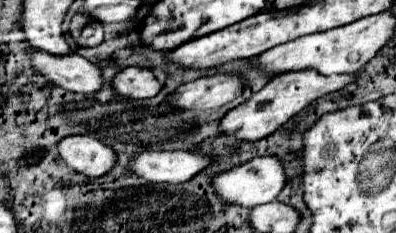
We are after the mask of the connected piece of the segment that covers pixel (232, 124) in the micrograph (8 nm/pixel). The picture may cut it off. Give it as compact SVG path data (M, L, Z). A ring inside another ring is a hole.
M304 69L304 71L292 71L292 73L278 73L274 75L266 87L262 87L258 93L254 93L246 103L238 105L236 109L232 109L220 123L222 131L226 135L238 137L238 139L248 139L248 141L258 141L264 139L268 135L272 135L278 127L282 127L290 117L294 117L296 113L300 113L306 105L310 105L312 101L340 91L344 85L352 83L356 79L356 73L352 75L320 75L314 69Z

